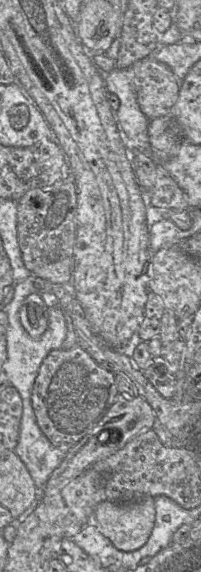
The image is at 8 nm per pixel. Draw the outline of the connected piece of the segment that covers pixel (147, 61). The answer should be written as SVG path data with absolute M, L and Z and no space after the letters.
M146 57L132 66L133 84L140 111L148 120L171 114L181 81L170 67Z

